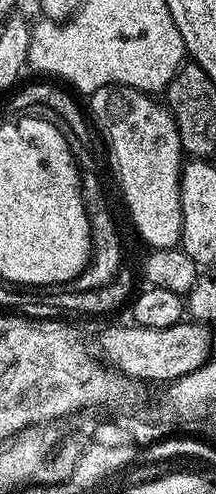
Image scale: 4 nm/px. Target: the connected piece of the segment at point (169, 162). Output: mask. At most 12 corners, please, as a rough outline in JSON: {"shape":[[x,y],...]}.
{"shape":[[111,84],[92,123],[137,232],[181,242],[183,153],[148,92]]}

